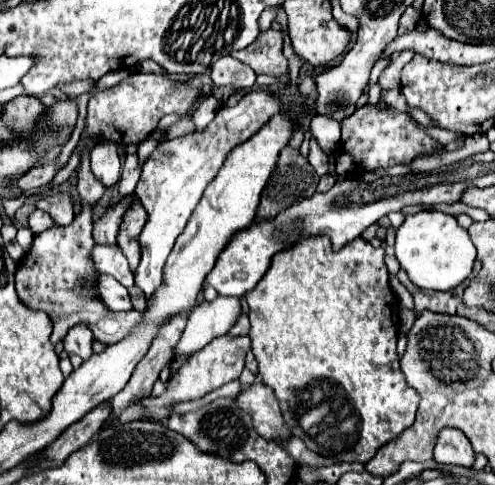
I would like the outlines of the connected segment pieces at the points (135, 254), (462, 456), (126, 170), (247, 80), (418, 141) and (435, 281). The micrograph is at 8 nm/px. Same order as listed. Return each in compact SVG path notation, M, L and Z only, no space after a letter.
M133 199L131 205L127 207L127 215L123 215L123 223L119 227L119 239L117 239L117 245L121 247L123 255L127 257L131 271L137 269L139 259L141 259L139 233L141 233L145 221L147 221L147 213L145 213L143 205L137 199Z
M445 427L435 443L435 461L439 465L461 465L471 469L475 463L475 451L463 431Z
M137 153L127 155L125 163L123 163L123 173L121 173L121 183L119 183L119 193L121 195L131 195L137 181L141 175L141 167L139 167L139 157Z
M231 55L221 57L211 65L209 75L213 79L213 85L217 87L233 87L233 89L251 89L255 85L255 73L245 63L239 63Z
M363 105L353 115L343 119L341 127L343 127L341 149L353 155L353 161L359 165L359 169L377 169L397 163L407 165L411 159L429 155L437 147L435 139L425 135L405 113L395 109L379 111L373 105Z
M419 211L407 215L403 225L397 229L395 257L417 287L449 291L469 277L475 263L475 245L453 215L441 211Z

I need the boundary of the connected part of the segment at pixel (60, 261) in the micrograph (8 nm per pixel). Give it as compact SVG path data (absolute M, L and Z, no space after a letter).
M83 151L81 155L77 189L81 199L81 211L67 227L53 227L35 235L33 249L25 255L23 265L17 271L15 289L23 305L35 311L45 311L49 315L49 319L53 321L53 333L51 333L53 343L59 343L73 325L85 323L91 327L95 340L105 344L115 344L119 339L125 339L139 323L143 323L145 311L111 313L95 295L97 271L93 269L89 259L89 251L95 245L91 237L91 219L93 219L93 209L101 199L103 185L93 177L89 169L89 151Z

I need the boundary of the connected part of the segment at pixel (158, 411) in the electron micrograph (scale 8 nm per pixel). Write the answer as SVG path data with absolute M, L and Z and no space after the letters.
M221 335L217 339L213 339L207 347L203 347L201 351L197 351L195 355L191 355L183 367L179 367L179 371L175 375L171 375L169 383L167 383L167 389L163 395L159 397L147 397L143 401L143 405L147 407L147 413L151 415L153 421L161 419L161 417L167 417L169 415L169 405L173 403L179 403L179 401L189 401L189 399L197 399L197 397L203 397L205 393L229 383L229 381L235 381L239 379L243 367L245 367L245 355L247 351L251 349L251 339L245 335L245 337L231 337L231 335Z

